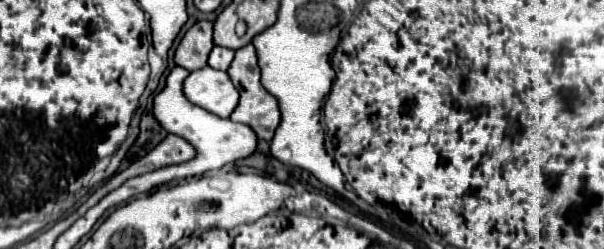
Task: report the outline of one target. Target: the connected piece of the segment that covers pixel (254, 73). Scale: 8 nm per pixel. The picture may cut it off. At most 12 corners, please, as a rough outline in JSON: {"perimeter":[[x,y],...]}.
{"perimeter":[[253,44],[235,52],[227,74],[241,98],[231,114],[271,140],[281,118],[261,86]]}

